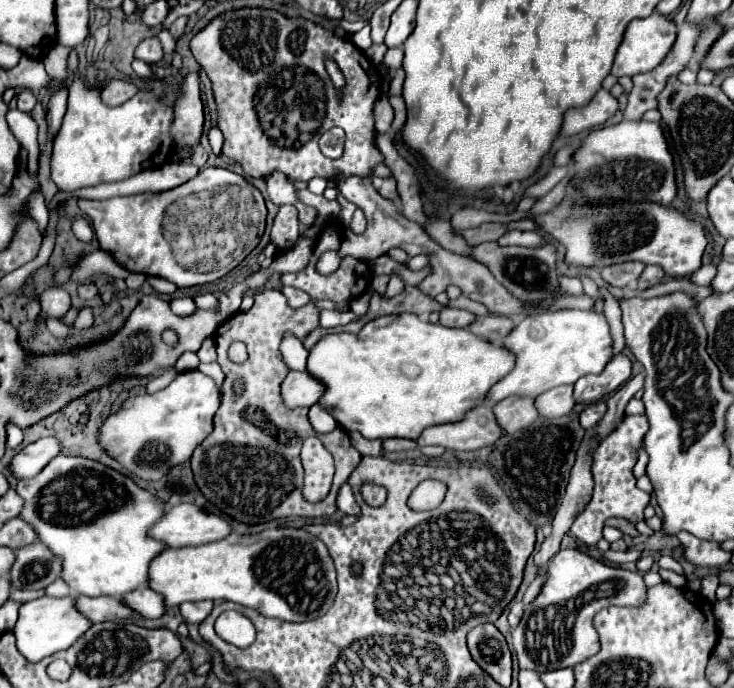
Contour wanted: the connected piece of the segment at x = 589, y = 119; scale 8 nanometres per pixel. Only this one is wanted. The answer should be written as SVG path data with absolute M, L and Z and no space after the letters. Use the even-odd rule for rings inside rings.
M600 89L592 101L584 107L572 107L564 113L560 135L576 135L584 129L594 129L606 123L618 109L618 101L604 89Z

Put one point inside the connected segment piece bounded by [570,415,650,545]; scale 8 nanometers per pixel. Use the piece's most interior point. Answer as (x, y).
(615, 494)

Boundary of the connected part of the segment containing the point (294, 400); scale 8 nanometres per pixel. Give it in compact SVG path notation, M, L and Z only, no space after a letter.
M288 371L286 379L280 385L282 401L288 409L294 407L312 407L324 393L320 381L310 377L306 371Z

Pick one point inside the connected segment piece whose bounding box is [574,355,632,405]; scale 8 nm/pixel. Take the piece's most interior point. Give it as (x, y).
(590, 388)

